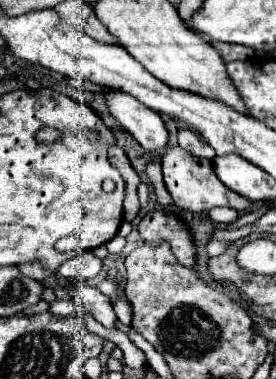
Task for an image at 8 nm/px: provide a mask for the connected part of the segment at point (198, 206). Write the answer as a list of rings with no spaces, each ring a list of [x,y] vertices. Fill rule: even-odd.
[[[167,148],[163,154],[163,180],[165,186],[173,198],[173,204],[179,206],[181,210],[189,210],[189,212],[209,212],[213,208],[219,206],[227,206],[227,208],[235,208],[239,212],[245,212],[253,202],[235,194],[233,190],[227,190],[227,186],[223,186],[223,182],[219,182],[219,178],[215,178],[211,160],[207,158],[197,158],[189,152],[185,152],[183,148]]]

